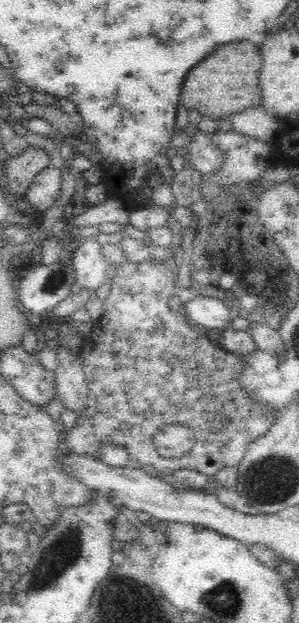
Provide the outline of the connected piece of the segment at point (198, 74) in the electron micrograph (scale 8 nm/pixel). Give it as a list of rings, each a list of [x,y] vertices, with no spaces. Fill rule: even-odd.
[[[250,42],[224,44],[216,48],[212,56],[208,56],[208,60],[202,60],[188,72],[182,84],[180,104],[184,104],[188,110],[196,108],[204,118],[216,121],[252,107],[260,107],[261,94],[257,78],[262,64],[256,44]]]

